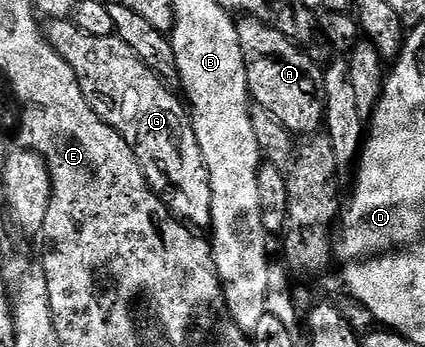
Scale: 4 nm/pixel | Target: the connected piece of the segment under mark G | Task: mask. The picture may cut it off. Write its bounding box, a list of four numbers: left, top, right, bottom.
[45,18,213,228]

